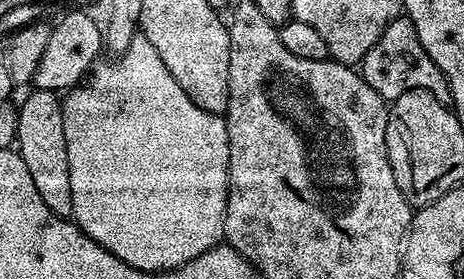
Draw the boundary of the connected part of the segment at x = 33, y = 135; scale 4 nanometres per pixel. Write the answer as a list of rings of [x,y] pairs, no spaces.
[[[32,89],[18,105],[17,152],[40,193],[41,200],[59,217],[72,215],[72,189],[69,181],[69,158],[65,143],[62,101],[52,90]]]

